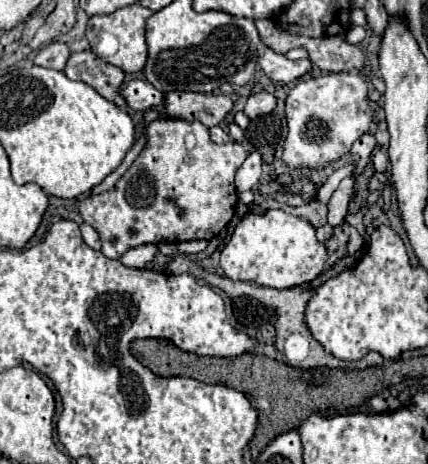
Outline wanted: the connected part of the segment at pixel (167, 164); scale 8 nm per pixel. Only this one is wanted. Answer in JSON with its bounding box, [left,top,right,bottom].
[79,119,247,259]

